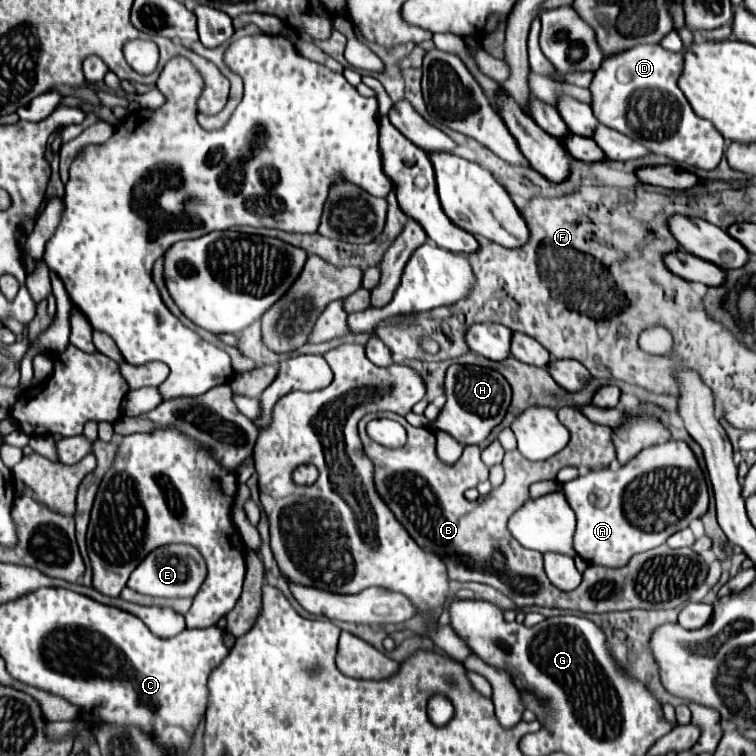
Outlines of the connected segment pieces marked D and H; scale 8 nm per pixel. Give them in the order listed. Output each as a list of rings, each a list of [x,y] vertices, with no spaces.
[[[660,43],[636,45],[634,49],[608,55],[602,61],[600,69],[594,73],[594,79],[590,83],[592,111],[602,125],[620,131],[632,137],[634,141],[640,141],[656,155],[666,155],[668,159],[676,163],[688,163],[700,169],[714,169],[724,155],[724,137],[722,133],[718,133],[718,129],[714,129],[710,121],[698,117],[692,111],[688,99],[680,91],[678,77],[682,73],[682,61],[684,61],[684,51],[674,53],[674,51],[664,49]]]
[[[450,365],[446,371],[446,405],[432,427],[450,433],[462,445],[480,445],[490,431],[502,423],[510,401],[512,389],[508,381],[494,369],[484,369],[476,365]]]

